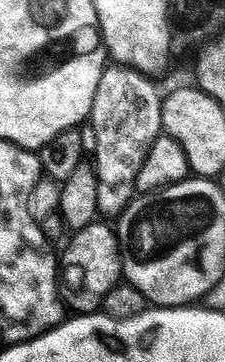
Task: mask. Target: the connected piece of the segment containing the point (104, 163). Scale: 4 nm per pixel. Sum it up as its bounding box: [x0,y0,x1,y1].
[87,64,162,215]

